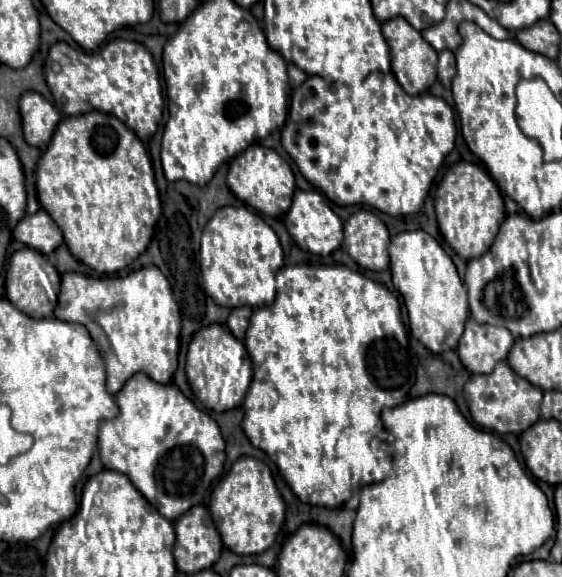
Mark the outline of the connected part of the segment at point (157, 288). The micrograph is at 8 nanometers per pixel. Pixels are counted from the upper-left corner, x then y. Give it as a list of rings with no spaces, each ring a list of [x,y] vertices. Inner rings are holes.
[[[149,265],[125,277],[105,279],[73,271],[63,273],[54,316],[61,321],[73,321],[87,327],[105,361],[107,391],[111,395],[115,395],[137,371],[143,371],[157,383],[171,383],[177,369],[182,317],[179,304],[159,267]]]

